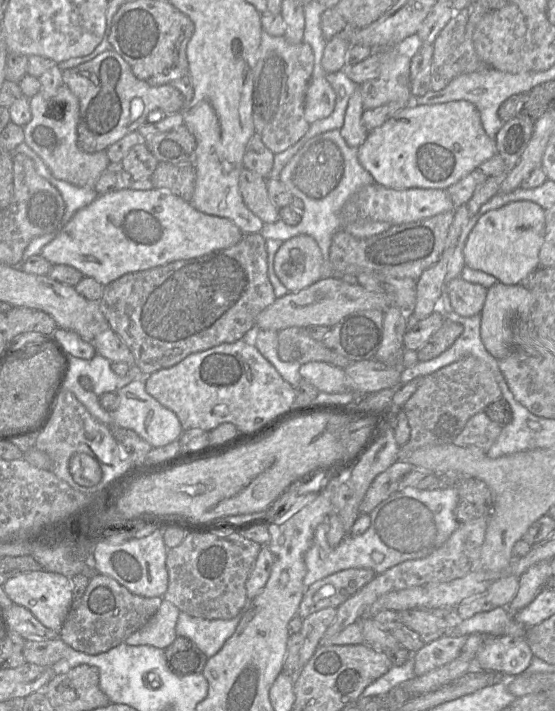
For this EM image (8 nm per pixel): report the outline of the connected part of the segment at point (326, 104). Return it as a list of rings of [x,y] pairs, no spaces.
[[[312,77],[306,90],[304,117],[309,124],[327,118],[335,107],[335,92],[325,77]]]

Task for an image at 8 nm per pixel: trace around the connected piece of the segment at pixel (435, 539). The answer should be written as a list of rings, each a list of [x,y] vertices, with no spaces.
[[[408,487],[394,492],[369,513],[370,525],[363,534],[356,537],[346,535],[336,547],[331,547],[326,539],[329,524],[325,521],[315,529],[311,547],[315,545],[315,551],[322,556],[328,576],[350,568],[371,569],[379,575],[404,561],[424,558],[441,547],[458,527],[454,516],[457,503],[458,492],[455,487],[434,490]]]

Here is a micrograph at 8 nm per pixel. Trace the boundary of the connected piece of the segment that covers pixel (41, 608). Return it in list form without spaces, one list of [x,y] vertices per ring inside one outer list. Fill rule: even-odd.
[[[44,570],[24,572],[6,581],[3,589],[14,604],[28,609],[45,627],[61,631],[73,603],[71,578]]]

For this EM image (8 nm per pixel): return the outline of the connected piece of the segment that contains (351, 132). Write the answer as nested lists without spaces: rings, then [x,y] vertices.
[[[358,86],[349,98],[344,122],[340,128],[340,134],[345,142],[354,148],[358,148],[362,145],[368,135],[368,132],[361,121],[364,110],[361,92]]]

